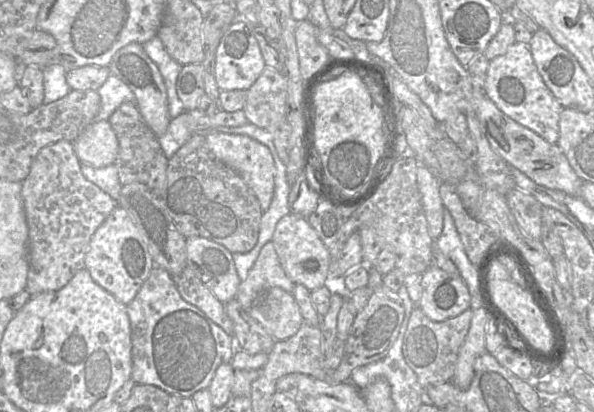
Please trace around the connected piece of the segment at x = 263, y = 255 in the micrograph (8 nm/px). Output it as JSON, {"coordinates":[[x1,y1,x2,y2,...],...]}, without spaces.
{"coordinates":[[268,242,261,248,248,276,241,281,235,299,247,310,264,291,278,287,292,294,295,286,281,266,274,245]]}

